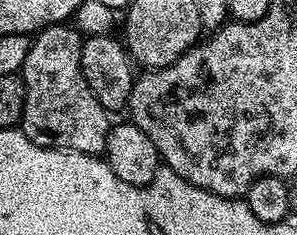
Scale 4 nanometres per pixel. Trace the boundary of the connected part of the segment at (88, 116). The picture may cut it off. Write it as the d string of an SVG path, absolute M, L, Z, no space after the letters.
M77 25L45 26L33 35L20 77L26 95L20 129L38 146L102 156L112 125L111 111L96 100L82 75L80 52L84 35Z

